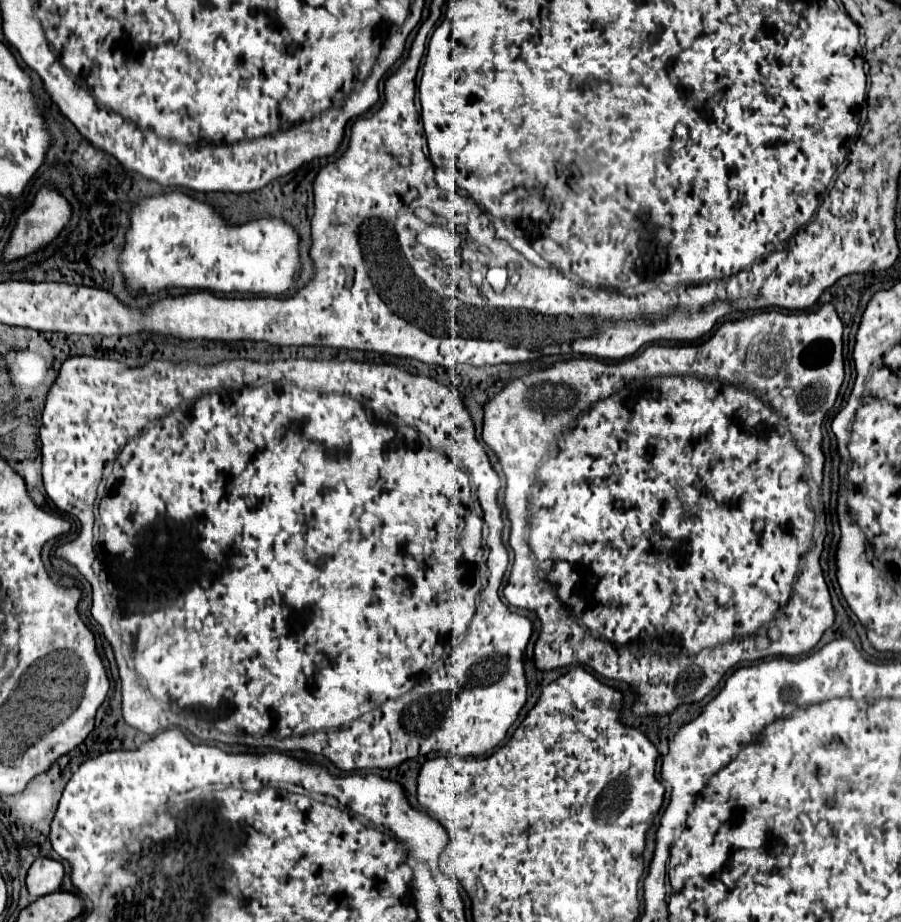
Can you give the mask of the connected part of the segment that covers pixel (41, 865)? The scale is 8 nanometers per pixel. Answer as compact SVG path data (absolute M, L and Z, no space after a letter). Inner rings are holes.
M36 859L26 875L26 887L32 897L42 897L60 889L64 877L62 863L54 859Z

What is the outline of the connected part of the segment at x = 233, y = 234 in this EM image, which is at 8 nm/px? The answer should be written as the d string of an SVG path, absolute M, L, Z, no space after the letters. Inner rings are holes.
M174 191L160 197L138 201L130 213L130 231L126 233L126 245L120 255L120 267L130 291L154 293L166 287L198 287L212 291L244 291L280 295L292 287L296 273L300 271L298 235L282 219L258 219L240 227L228 227L218 213L188 195Z

